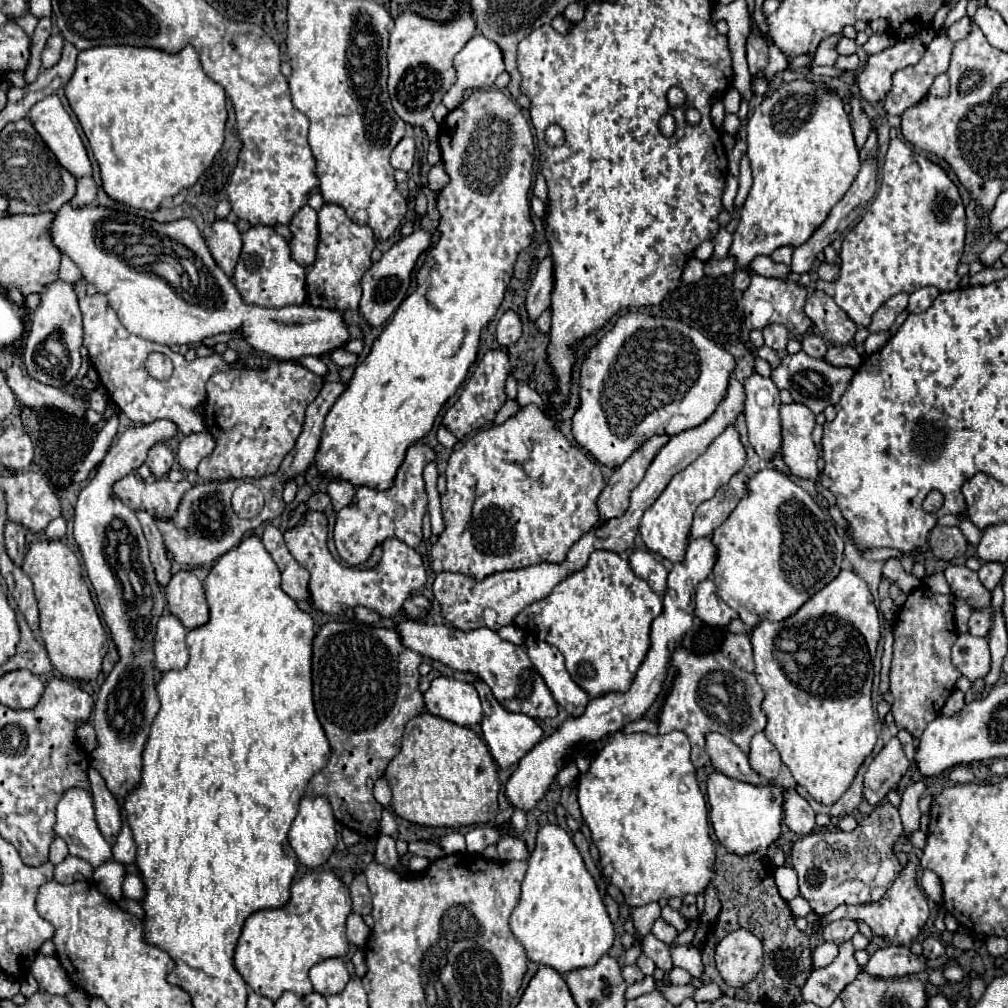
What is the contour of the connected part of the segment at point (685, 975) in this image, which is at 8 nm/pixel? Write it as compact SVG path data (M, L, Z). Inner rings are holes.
M673 967L673 971L671 971L669 975L673 977L673 981L671 981L671 977L669 977L669 983L671 983L671 985L681 985L681 983L687 985L687 983L691 983L691 979L693 979L689 972L680 967ZM683 979L685 979L685 981L683 981Z

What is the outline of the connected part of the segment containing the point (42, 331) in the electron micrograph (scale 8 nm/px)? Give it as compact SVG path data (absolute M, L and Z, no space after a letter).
M57 279L41 293L41 305L31 315L31 333L25 339L25 351L23 351L27 373L39 383L51 387L69 385L81 367L81 355L79 355L81 341L83 341L83 325L75 289L73 285Z

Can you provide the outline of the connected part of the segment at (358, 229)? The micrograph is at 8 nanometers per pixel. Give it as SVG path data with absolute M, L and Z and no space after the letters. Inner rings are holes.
M325 203L319 211L319 247L317 259L309 265L307 271L307 291L315 291L319 295L309 295L309 301L315 307L329 307L329 309L357 309L361 299L361 275L373 265L371 251L375 249L375 235L369 225L357 225L351 221L341 205Z

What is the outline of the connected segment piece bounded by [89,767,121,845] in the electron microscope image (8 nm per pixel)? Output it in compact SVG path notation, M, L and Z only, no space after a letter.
M93 767L89 769L89 781L91 781L93 801L95 801L95 819L99 823L101 835L109 845L113 845L121 831L121 805L107 789L101 773Z

